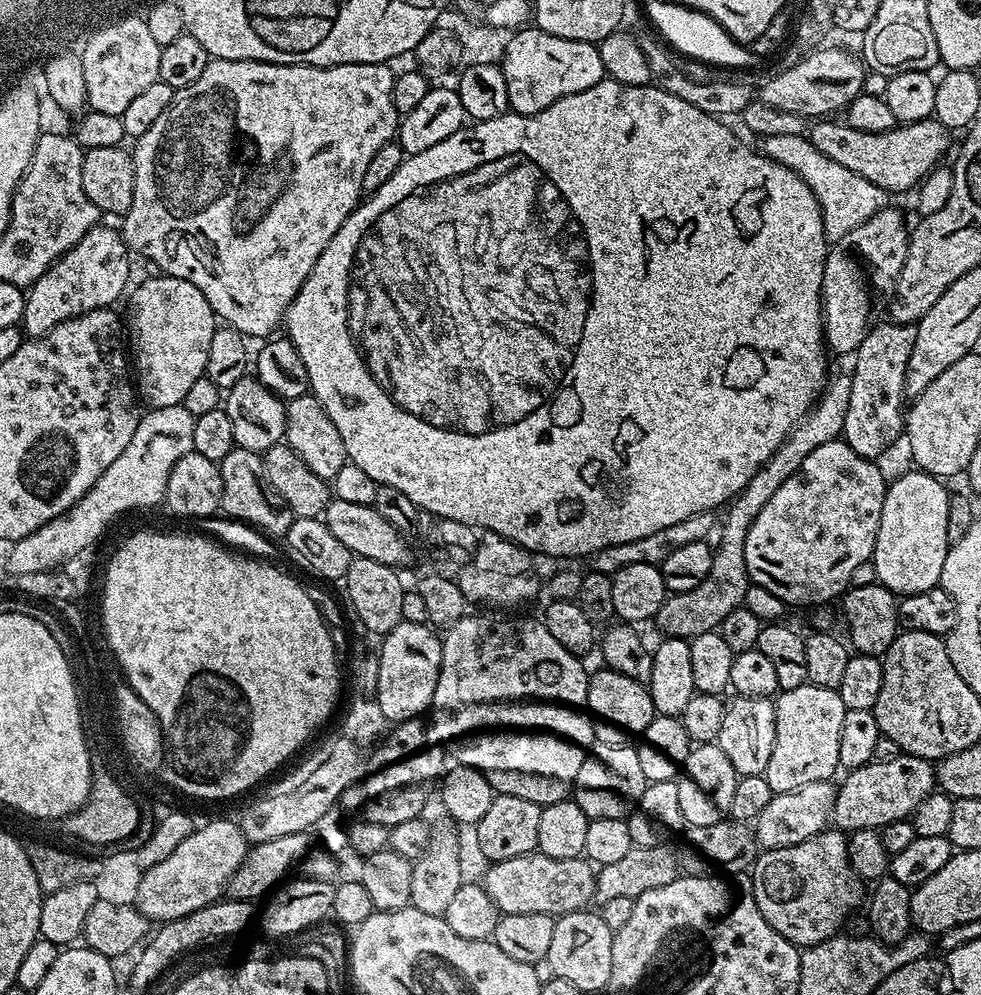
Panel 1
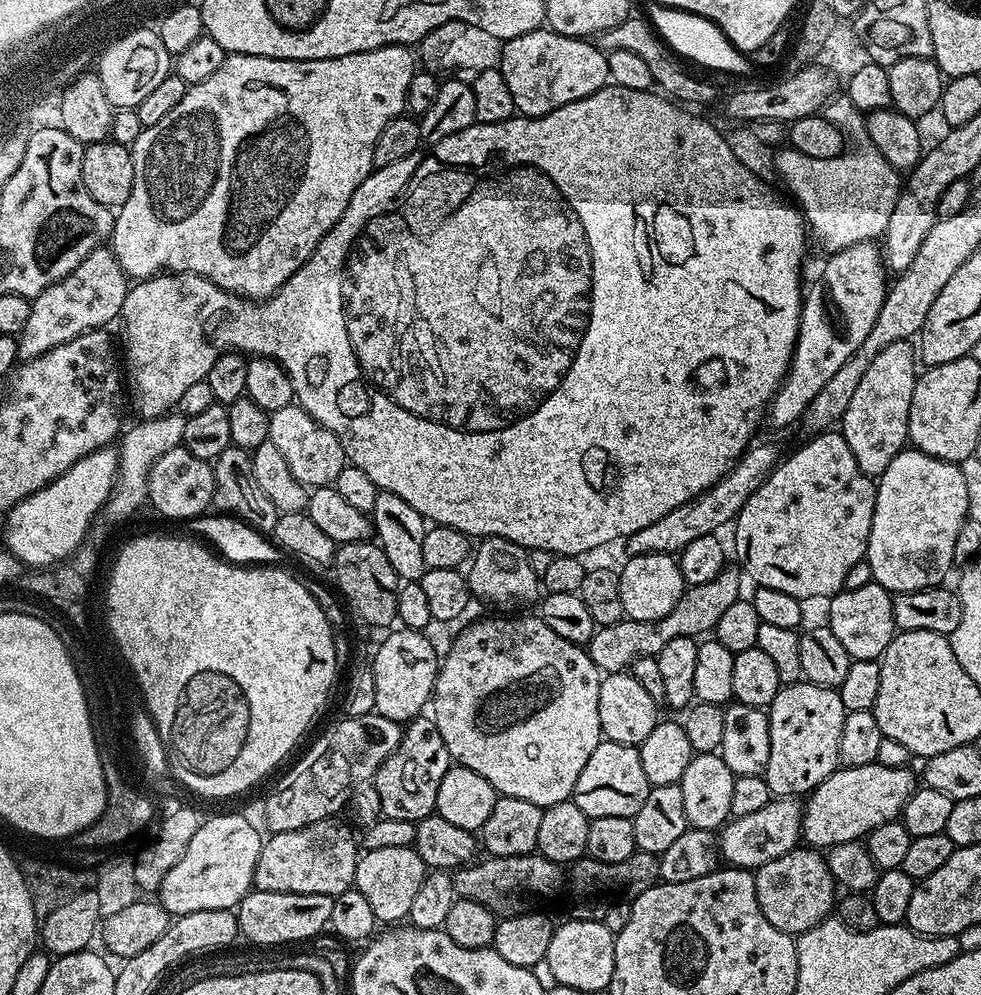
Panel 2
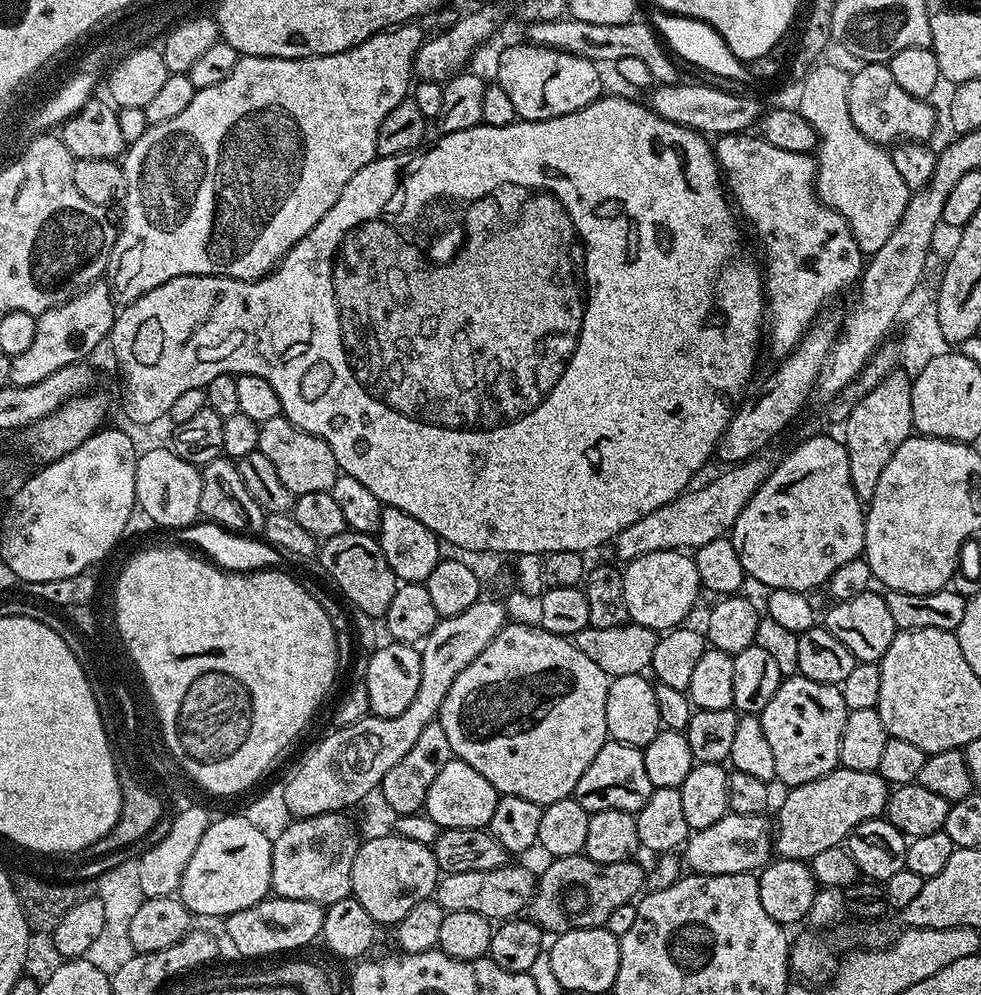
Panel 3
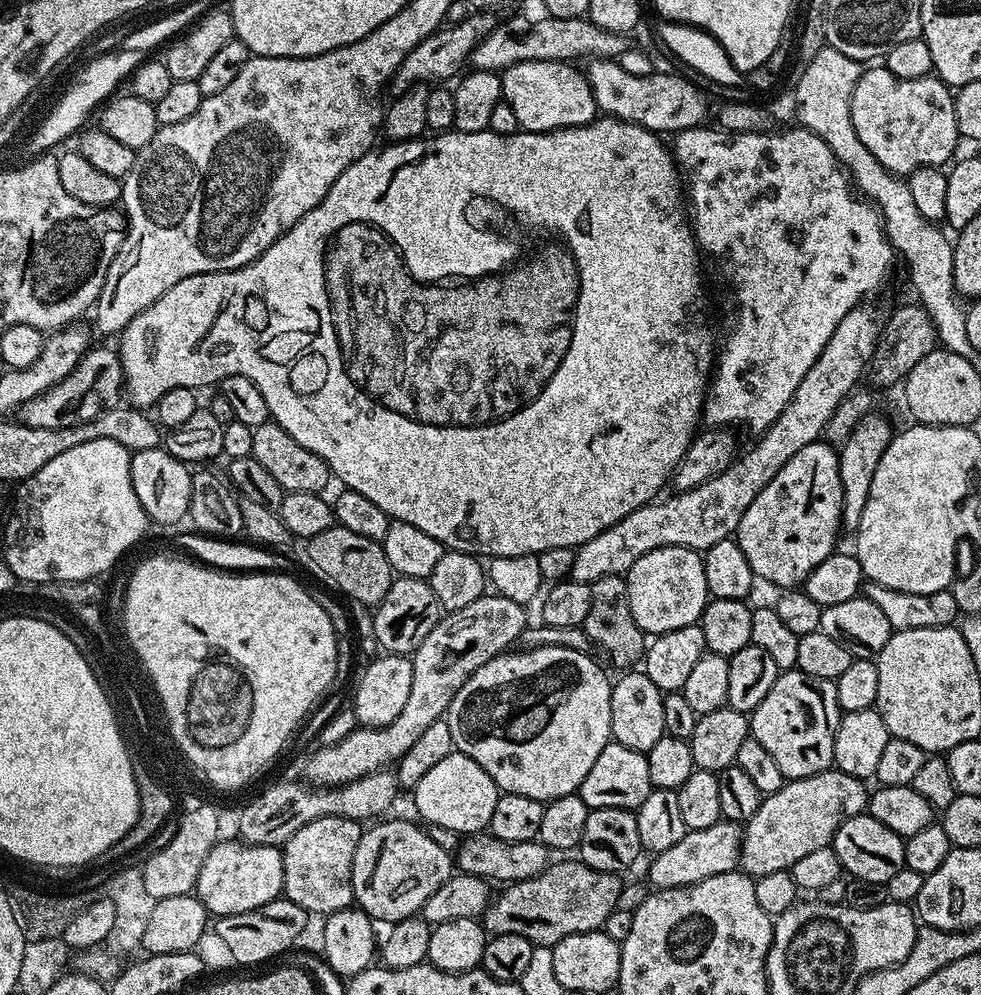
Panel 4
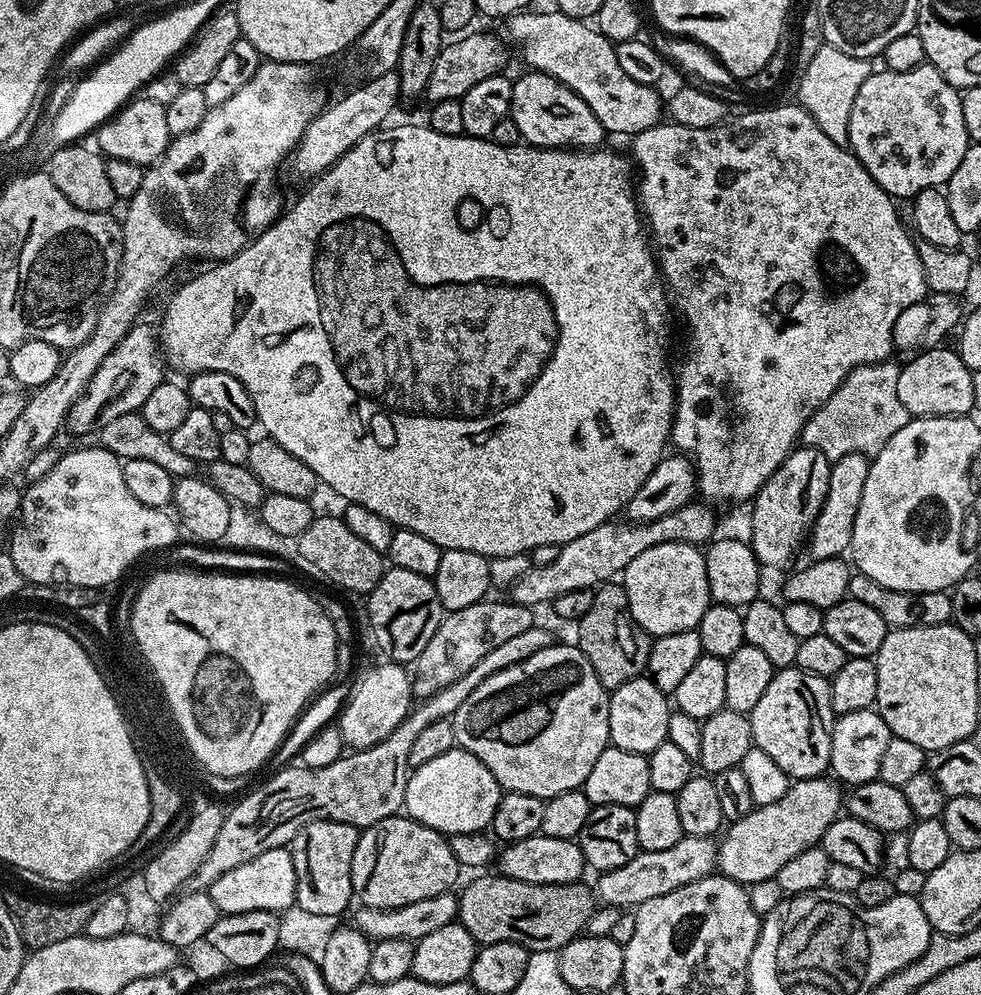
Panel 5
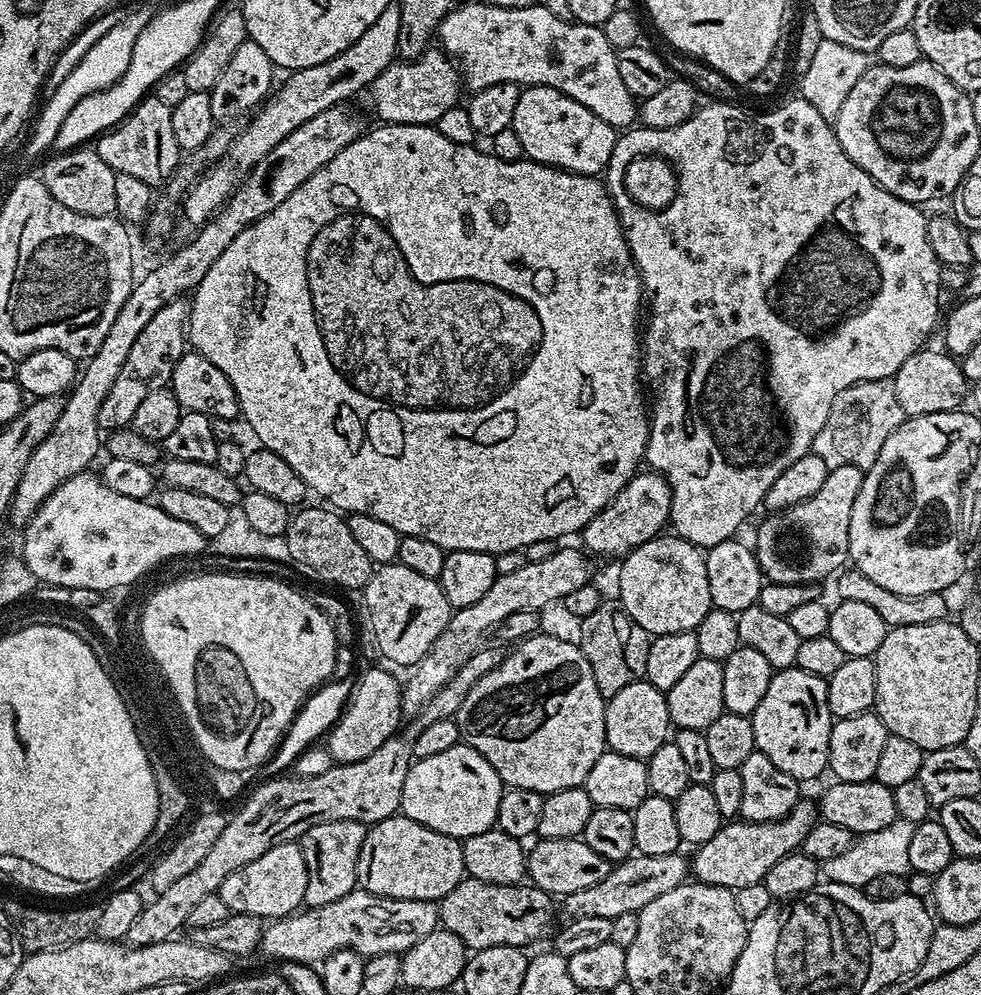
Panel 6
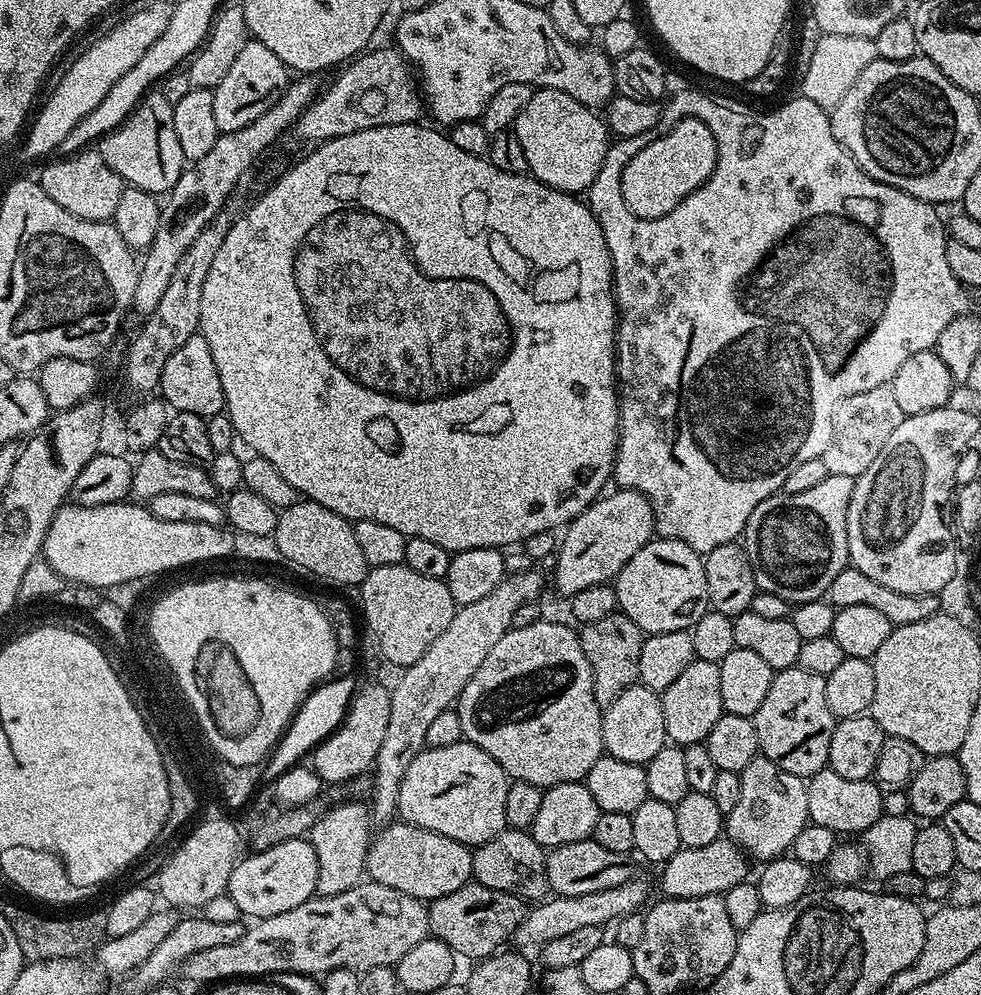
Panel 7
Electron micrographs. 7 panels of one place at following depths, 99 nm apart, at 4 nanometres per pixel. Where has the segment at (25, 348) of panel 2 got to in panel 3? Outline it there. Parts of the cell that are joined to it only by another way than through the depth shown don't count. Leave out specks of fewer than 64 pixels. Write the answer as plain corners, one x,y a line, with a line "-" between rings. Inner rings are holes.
97,282
72,296
64,304
46,310
36,317
34,340
22,354
12,357
10,378
18,386
34,386
42,378
50,378
58,370
71,364
87,361
88,355
112,335
112,323
118,311
114,293
107,283

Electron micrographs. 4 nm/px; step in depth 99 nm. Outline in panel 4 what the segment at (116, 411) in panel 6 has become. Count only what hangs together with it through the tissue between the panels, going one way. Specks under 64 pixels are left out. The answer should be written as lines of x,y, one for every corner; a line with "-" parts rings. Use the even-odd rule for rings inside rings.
94,346
80,360
78,366
69,376
62,378
58,386
46,390
38,398
30,398
18,409
19,423
31,428
69,428
75,424
85,424
108,408
115,408
121,403
124,387
124,371
120,365
120,357
108,348

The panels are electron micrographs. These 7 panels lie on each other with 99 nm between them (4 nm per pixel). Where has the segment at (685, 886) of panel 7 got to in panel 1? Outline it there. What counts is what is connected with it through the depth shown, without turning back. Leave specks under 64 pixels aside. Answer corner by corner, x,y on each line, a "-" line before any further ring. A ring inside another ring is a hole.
901,754
890,762
876,760
861,768
851,769
844,781
839,781
831,823
851,834
860,828
883,829
896,820
907,820
919,804
937,787
936,770
931,760

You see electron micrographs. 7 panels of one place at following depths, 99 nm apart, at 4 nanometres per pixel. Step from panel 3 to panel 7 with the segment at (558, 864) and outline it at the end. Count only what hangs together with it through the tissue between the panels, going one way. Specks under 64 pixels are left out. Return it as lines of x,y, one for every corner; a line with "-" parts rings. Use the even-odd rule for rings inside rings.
469,882
454,890
454,894
446,894
428,904
428,931
435,939
446,942
457,957
479,962
503,949
507,945
504,943
515,937
516,927
525,915
526,901
520,896

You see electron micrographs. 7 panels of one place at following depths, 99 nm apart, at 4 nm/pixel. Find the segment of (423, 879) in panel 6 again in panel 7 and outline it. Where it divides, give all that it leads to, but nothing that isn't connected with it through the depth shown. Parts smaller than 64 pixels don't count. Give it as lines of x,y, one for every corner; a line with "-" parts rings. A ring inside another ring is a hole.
389,822
373,835
368,846
366,876
371,883
390,886
390,890
402,890
402,894
410,894
419,900
431,902
446,894
454,894
454,890
473,879
472,854
473,849
469,845
454,838
446,838
434,830
419,828
407,822

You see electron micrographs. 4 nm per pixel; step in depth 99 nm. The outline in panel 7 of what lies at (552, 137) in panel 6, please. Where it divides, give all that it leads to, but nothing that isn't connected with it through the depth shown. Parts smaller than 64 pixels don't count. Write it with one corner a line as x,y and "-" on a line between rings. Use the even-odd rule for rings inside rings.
535,89
530,102
526,102
526,110
522,110
522,114
518,114
514,125
518,142
522,142
522,150
526,150
528,172
546,186
557,188
559,192
587,193
588,187
594,182
594,178
598,178
598,170
606,158
610,143
608,125
597,113
595,116
592,112
595,111
589,105
578,102
578,98
570,98
570,94
566,94
562,90

